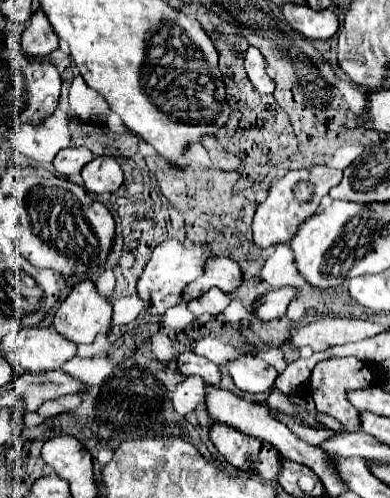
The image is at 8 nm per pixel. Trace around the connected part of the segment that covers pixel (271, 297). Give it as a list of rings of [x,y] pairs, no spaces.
[[[282,287],[278,291],[270,291],[266,295],[262,295],[254,309],[256,309],[256,315],[262,319],[262,321],[270,321],[270,319],[276,319],[276,317],[282,317],[286,315],[286,309],[288,305],[298,297],[298,289],[296,287]]]

